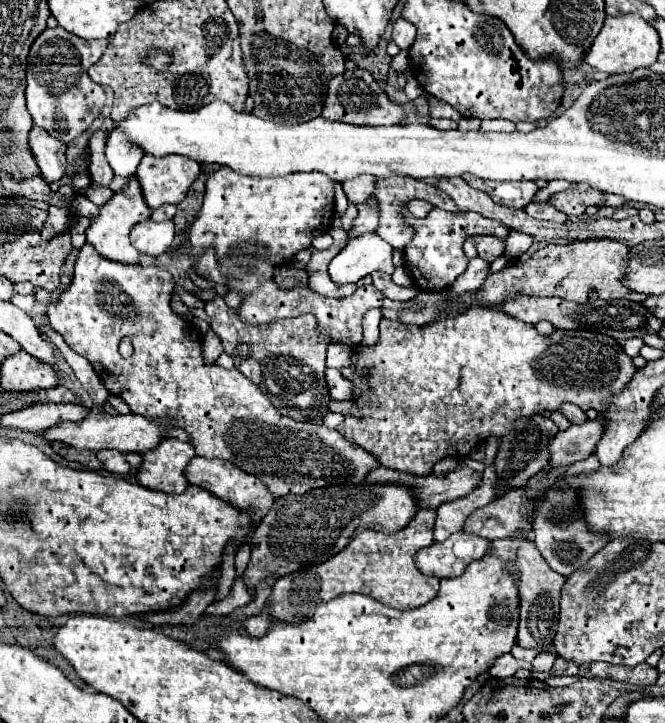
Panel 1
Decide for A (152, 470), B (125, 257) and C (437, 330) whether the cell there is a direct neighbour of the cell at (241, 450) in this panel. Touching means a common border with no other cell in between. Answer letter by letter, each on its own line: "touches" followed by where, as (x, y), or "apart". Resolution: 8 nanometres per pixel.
A: touches (194, 448)
B: touches (108, 259)
C: touches (360, 447)

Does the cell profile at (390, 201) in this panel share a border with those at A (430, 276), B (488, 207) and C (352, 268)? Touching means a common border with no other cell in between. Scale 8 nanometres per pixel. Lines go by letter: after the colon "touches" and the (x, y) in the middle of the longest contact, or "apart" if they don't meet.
A: touches (412, 228)
B: touches (448, 196)
C: touches (385, 239)

